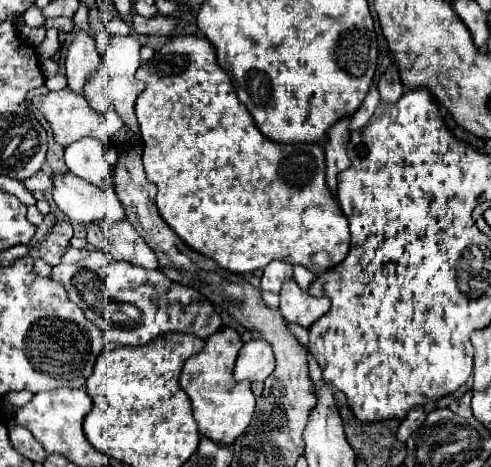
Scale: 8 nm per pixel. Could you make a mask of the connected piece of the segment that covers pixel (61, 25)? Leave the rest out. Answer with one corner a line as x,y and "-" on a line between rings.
56,17
47,19
46,26
52,26
52,28
56,28
59,32
72,32
74,23
71,18

